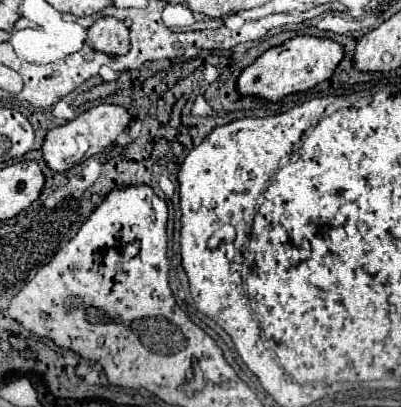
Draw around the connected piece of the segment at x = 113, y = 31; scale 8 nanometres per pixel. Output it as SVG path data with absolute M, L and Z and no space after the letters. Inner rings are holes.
M102 17L88 29L88 43L106 55L126 55L130 51L128 27L114 17Z

